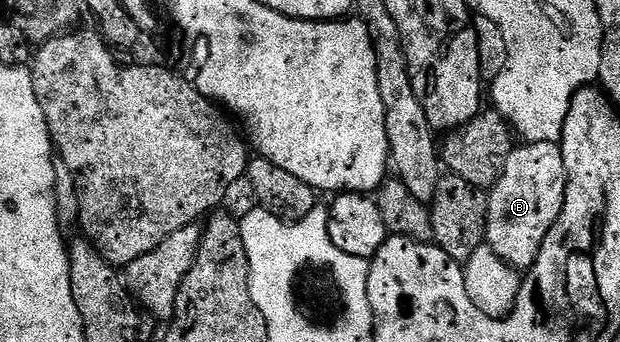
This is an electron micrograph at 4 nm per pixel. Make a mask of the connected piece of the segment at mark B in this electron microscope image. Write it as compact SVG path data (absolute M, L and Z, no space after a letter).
M531 141L519 144L508 155L502 173L488 190L486 202L486 239L485 244L496 251L496 255L505 265L519 271L528 271L538 258L540 247L552 231L566 198L566 168L562 147L556 141Z

